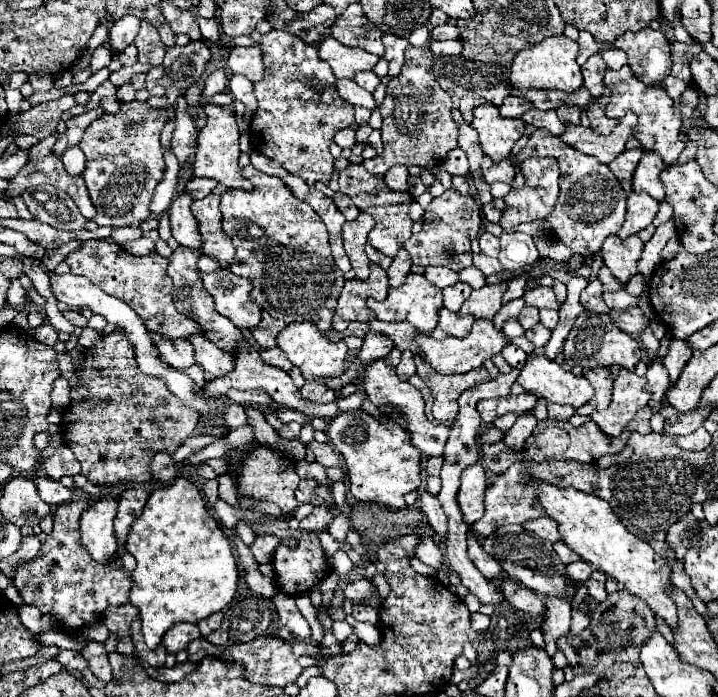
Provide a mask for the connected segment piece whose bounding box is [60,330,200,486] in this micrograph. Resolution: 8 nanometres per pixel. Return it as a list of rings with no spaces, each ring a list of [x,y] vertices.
[[[114,330],[110,336],[100,338],[90,350],[84,350],[84,368],[78,380],[90,390],[90,396],[82,402],[72,402],[62,416],[60,432],[64,436],[64,444],[74,450],[78,462],[82,464],[82,476],[86,476],[92,484],[106,486],[118,482],[150,482],[150,462],[154,454],[166,450],[174,452],[188,436],[194,434],[196,424],[200,422],[200,414],[178,402],[164,382],[148,378],[136,366],[132,358],[132,346],[124,342],[124,334]]]

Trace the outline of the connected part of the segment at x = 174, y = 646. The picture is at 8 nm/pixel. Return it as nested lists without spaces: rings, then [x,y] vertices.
[[[176,624],[168,630],[168,634],[164,634],[162,644],[166,648],[166,652],[170,654],[178,654],[182,650],[186,650],[188,642],[200,638],[200,632],[196,630],[196,624]]]

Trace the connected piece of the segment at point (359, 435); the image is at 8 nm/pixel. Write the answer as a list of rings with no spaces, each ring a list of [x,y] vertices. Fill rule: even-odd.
[[[352,410],[338,414],[330,422],[326,434],[346,460],[350,492],[356,500],[384,504],[392,510],[400,510],[406,506],[404,494],[420,486],[418,464],[422,460],[422,454],[410,444],[410,434],[402,426],[394,422],[380,424],[370,414]]]

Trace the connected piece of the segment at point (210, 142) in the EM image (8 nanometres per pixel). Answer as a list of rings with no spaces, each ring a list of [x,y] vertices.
[[[206,104],[204,108],[206,108],[204,112],[208,116],[208,122],[206,122],[204,130],[198,134],[198,148],[196,148],[196,158],[194,158],[194,166],[192,166],[194,174],[202,176],[202,178],[214,178],[220,184],[226,184],[228,188],[246,188],[246,180],[238,166],[240,130],[236,126],[236,116],[222,106]]]

